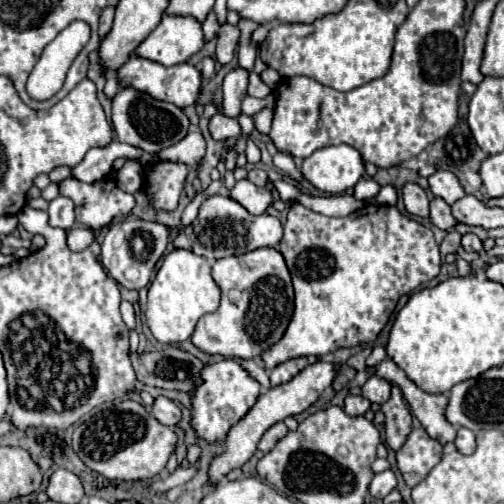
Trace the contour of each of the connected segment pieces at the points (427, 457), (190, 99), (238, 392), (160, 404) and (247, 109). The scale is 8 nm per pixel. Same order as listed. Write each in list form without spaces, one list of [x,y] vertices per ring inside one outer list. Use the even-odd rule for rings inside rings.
[[[414,427],[406,443],[396,451],[398,469],[408,487],[418,485],[430,469],[440,461],[442,445],[434,441],[422,427]]]
[[[132,57],[120,67],[116,69],[116,79],[118,79],[118,85],[120,87],[134,87],[136,91],[142,91],[142,93],[148,93],[150,97],[154,99],[160,99],[160,101],[168,101],[168,103],[174,103],[178,105],[180,109],[186,107],[186,105],[194,105],[196,99],[198,99],[198,93],[200,93],[200,71],[190,65],[190,63],[180,63],[180,65],[174,65],[174,67],[164,67],[160,63],[154,63],[154,61],[148,61],[148,59],[142,59],[142,57]]]
[[[222,359],[218,363],[206,365],[202,381],[204,383],[196,387],[192,397],[192,425],[202,439],[210,443],[224,441],[228,429],[236,425],[256,403],[260,395],[260,383],[252,379],[252,375],[236,359]]]
[[[156,397],[154,399],[154,407],[152,407],[152,415],[162,423],[162,425],[168,425],[168,427],[176,427],[180,417],[182,417],[182,411],[180,407],[168,399],[168,397]]]
[[[270,93],[266,99],[246,97],[246,99],[242,101],[242,113],[244,113],[244,115],[254,115],[254,113],[258,113],[258,111],[264,109],[264,107],[274,109],[274,93]]]

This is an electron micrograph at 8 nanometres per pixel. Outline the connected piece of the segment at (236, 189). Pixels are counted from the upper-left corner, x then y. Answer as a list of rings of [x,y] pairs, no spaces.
[[[248,179],[236,181],[232,189],[228,189],[228,197],[246,207],[252,215],[262,215],[272,205],[272,193],[266,187],[256,187]]]

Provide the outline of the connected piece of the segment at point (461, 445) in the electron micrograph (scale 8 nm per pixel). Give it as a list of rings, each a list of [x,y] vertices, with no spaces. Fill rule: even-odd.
[[[460,427],[454,445],[458,447],[460,453],[464,453],[464,455],[472,455],[474,449],[476,449],[476,433],[470,431],[470,429],[466,429],[466,427]]]

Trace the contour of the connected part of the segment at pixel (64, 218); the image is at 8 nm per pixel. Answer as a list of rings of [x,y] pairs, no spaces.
[[[56,197],[54,201],[50,201],[48,215],[52,227],[60,227],[68,231],[74,225],[74,205],[66,197]]]

